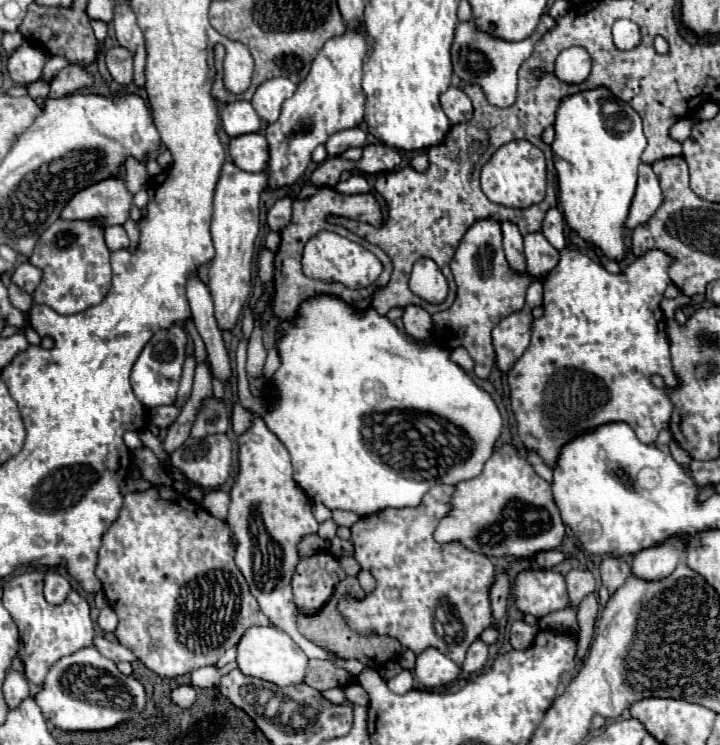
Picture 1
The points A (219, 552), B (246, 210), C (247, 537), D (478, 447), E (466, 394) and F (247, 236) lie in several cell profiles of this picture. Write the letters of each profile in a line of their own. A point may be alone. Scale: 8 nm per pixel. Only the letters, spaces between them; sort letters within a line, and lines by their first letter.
A
B F
C
D E

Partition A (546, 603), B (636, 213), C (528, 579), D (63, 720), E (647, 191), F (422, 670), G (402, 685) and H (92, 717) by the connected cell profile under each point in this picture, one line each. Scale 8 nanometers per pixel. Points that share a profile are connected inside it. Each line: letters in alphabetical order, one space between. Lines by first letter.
A C
B E
D H
F
G

